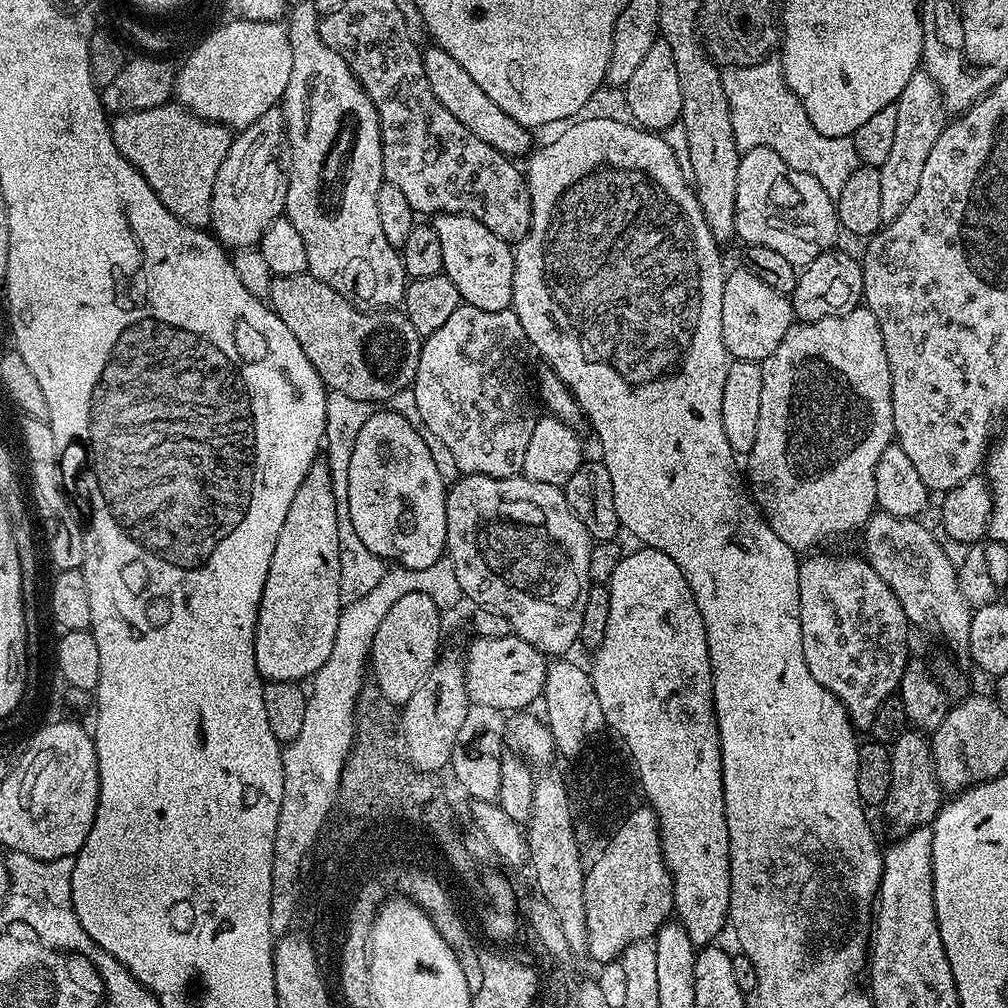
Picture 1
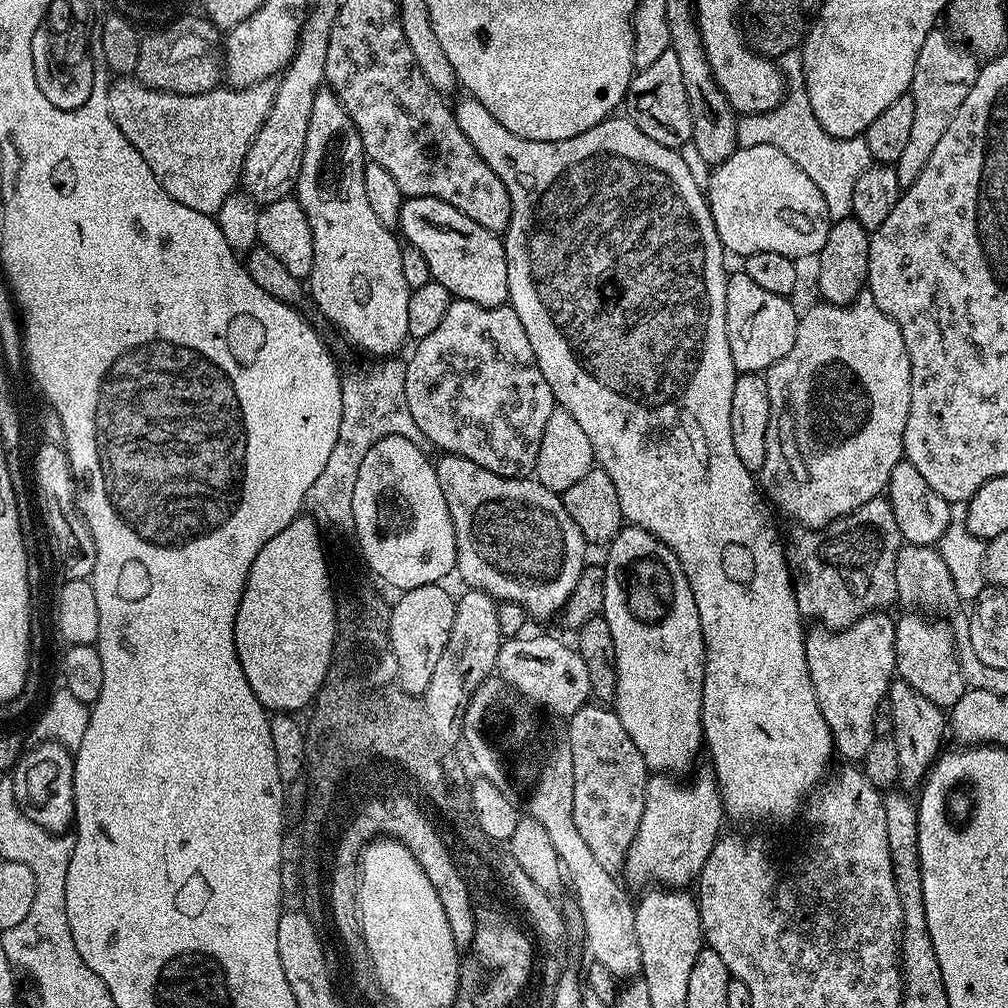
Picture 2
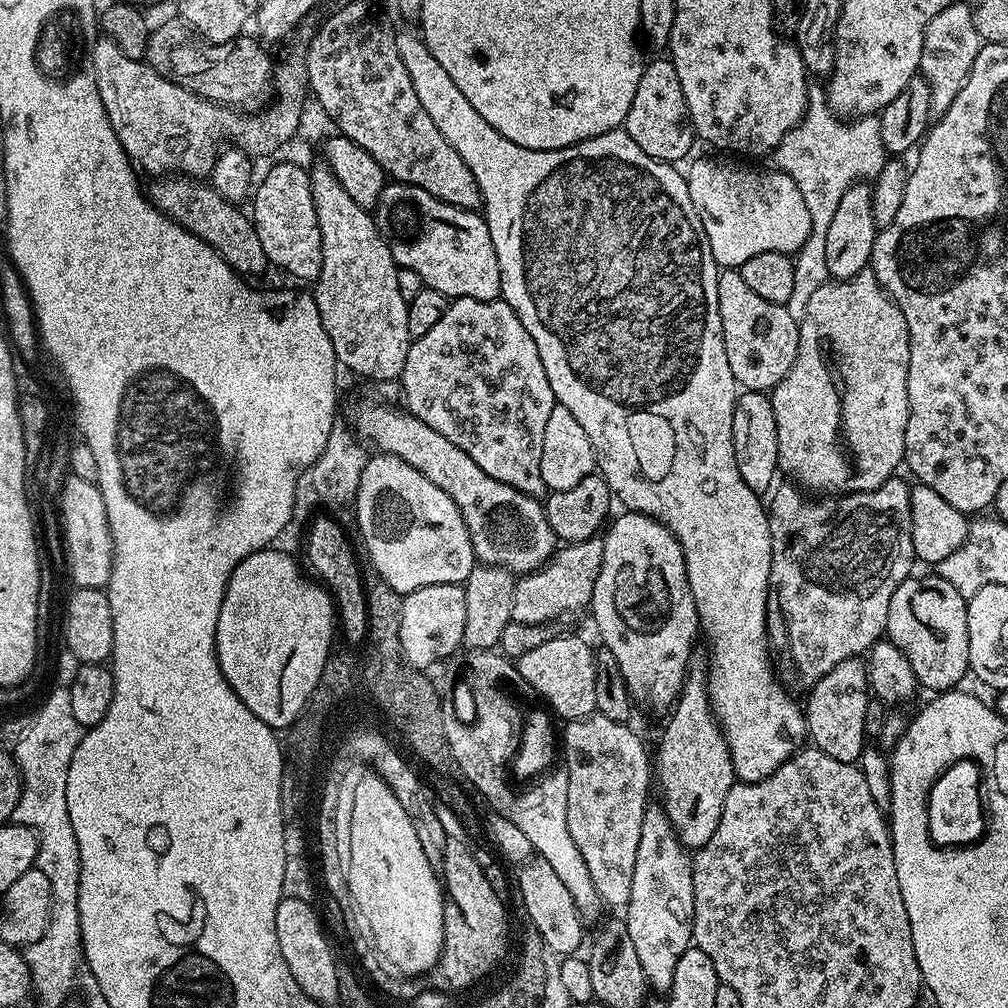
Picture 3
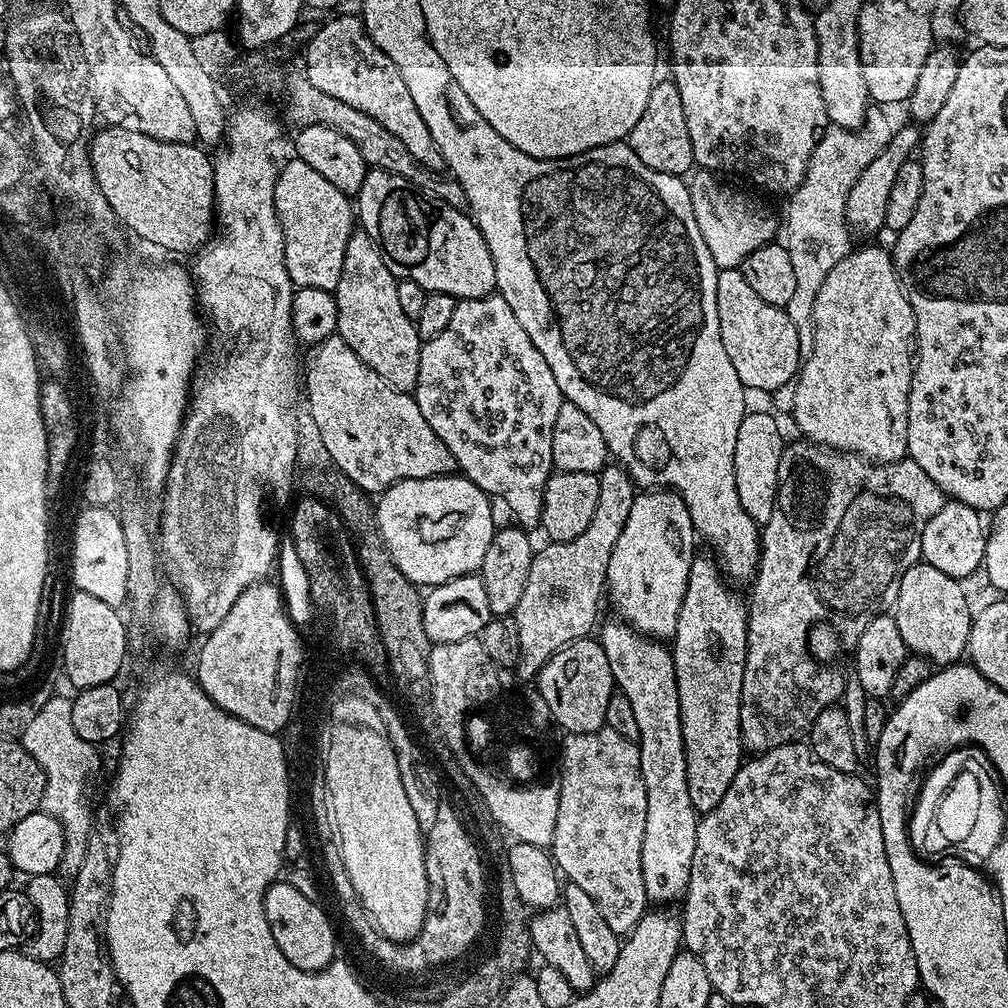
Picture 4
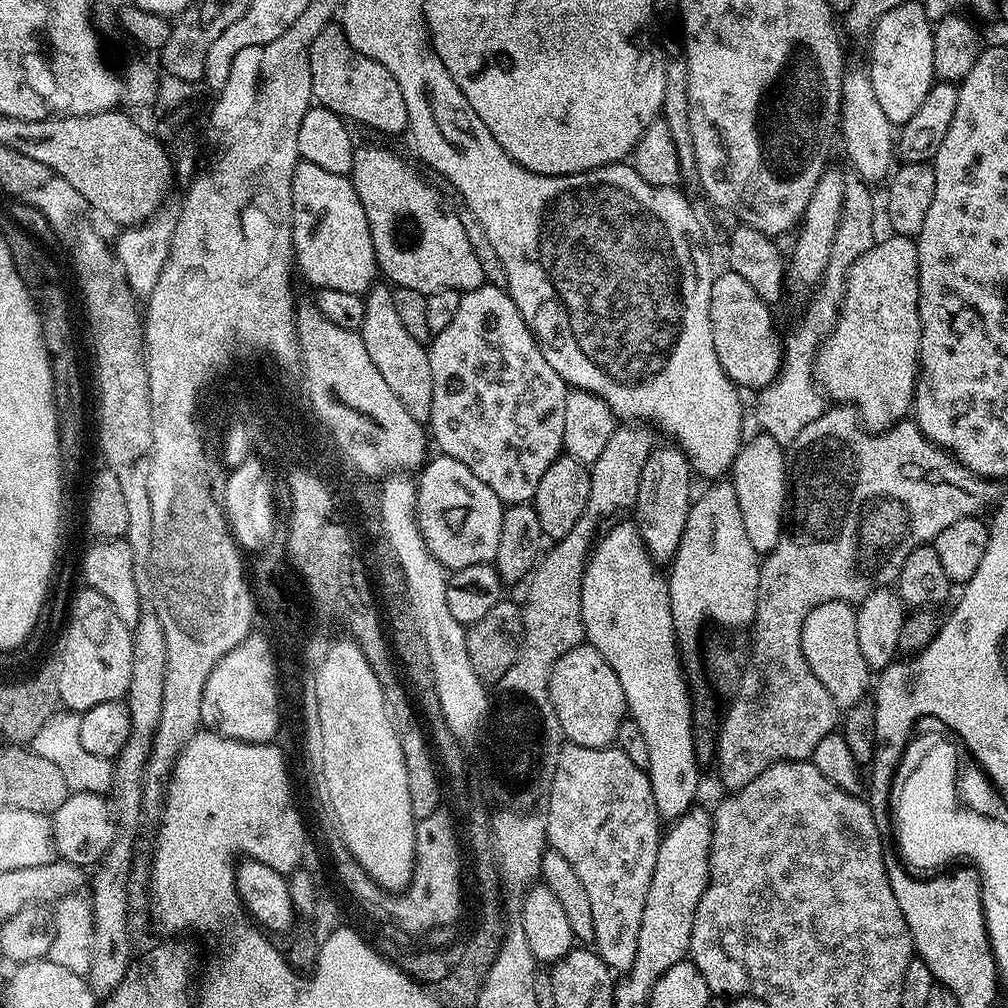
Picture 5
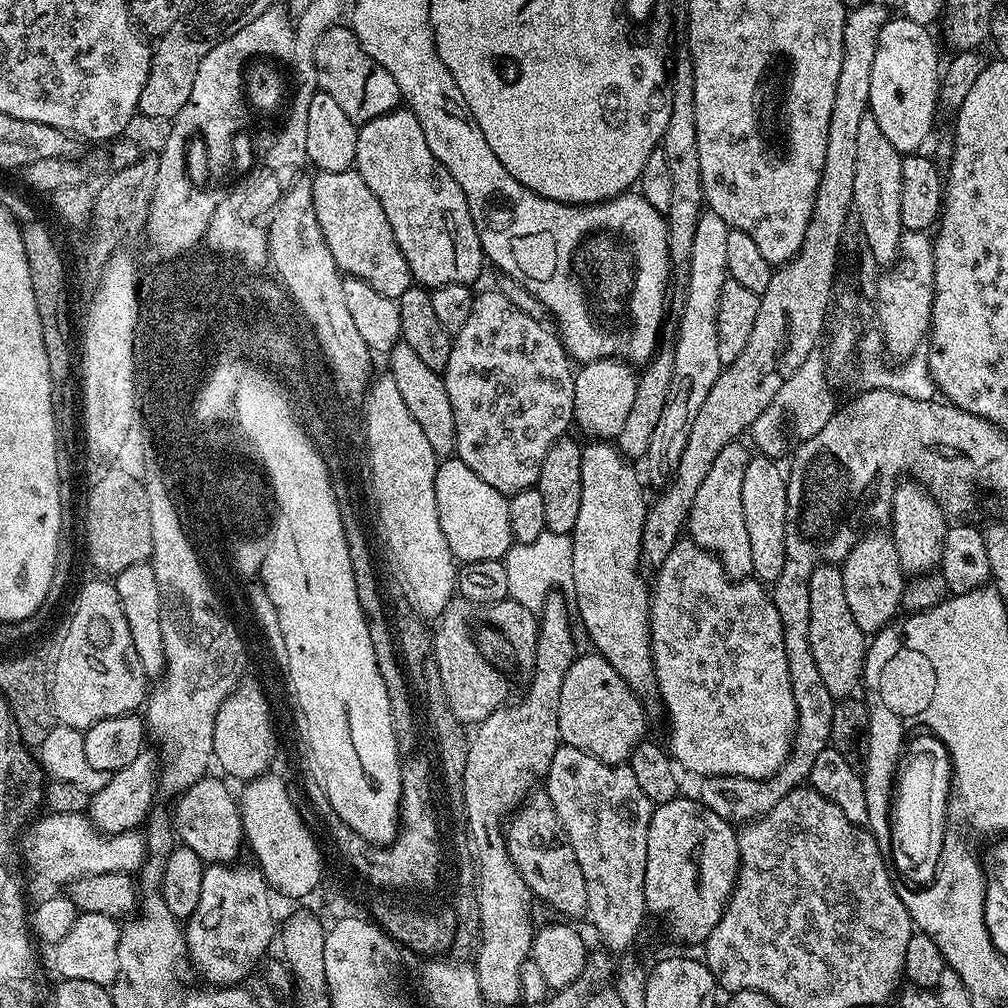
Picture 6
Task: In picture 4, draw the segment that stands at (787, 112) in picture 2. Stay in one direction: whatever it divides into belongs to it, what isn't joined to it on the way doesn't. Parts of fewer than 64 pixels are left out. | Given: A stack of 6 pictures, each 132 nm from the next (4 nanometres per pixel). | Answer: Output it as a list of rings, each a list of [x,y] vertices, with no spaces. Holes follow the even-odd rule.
[[[869,107],[864,124],[855,130],[829,127],[814,146],[802,182],[791,193],[786,247],[794,266],[795,289],[786,311],[801,330],[812,328],[814,298],[818,298],[818,290],[822,290],[826,274],[830,274],[830,270],[834,270],[834,266],[838,266],[853,247],[853,233],[846,218],[846,198],[850,194],[850,186],[858,182],[858,174],[862,174],[862,170],[866,170],[866,166],[870,166],[870,162],[874,162],[874,158],[878,158],[890,142],[894,124],[888,121],[884,112],[887,111],[883,107]]]

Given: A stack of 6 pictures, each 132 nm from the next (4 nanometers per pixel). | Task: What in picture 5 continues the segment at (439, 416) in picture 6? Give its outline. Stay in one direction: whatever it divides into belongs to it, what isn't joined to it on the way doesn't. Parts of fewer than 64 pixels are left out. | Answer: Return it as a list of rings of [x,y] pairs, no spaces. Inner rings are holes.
[[[387,283],[379,284],[369,288],[364,296],[364,321],[358,329],[360,337],[366,346],[366,354],[370,354],[370,362],[374,362],[378,374],[386,378],[386,386],[398,394],[402,406],[410,410],[415,420],[426,422],[430,418],[430,401],[434,398],[427,347],[410,338],[410,333],[398,319],[392,288]]]

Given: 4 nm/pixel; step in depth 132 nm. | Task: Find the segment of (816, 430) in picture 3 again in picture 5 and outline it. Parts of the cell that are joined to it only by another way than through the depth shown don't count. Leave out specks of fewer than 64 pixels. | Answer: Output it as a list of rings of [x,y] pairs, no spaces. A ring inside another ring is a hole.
[[[888,234],[888,237],[877,239],[862,258],[858,258],[848,268],[844,304],[840,307],[840,316],[836,319],[836,326],[828,335],[818,353],[818,380],[822,385],[822,392],[829,401],[840,406],[854,406],[860,423],[869,430],[883,430],[891,425],[900,423],[909,415],[914,404],[914,393],[918,379],[918,365],[920,363],[920,307],[918,306],[918,250],[916,241],[911,236],[897,236]]]

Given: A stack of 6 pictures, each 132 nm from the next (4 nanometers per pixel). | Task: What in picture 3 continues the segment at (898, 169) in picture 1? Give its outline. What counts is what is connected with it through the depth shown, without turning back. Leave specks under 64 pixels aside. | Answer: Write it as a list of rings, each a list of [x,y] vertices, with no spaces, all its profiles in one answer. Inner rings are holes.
[[[954,2],[946,6],[946,10],[934,14],[924,31],[919,75],[930,86],[930,110],[933,117],[938,118],[946,110],[950,110],[950,102],[958,98],[958,90],[962,90],[974,66],[974,58],[978,58],[980,53],[982,41],[974,26],[972,14],[973,9],[969,5],[967,8],[960,2]]]

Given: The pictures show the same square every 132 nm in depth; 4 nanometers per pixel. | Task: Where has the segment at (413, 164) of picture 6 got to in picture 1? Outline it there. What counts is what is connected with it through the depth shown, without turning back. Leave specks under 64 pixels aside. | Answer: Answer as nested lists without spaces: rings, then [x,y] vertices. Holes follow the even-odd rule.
[[[442,212],[433,215],[430,223],[442,241],[443,275],[454,282],[461,301],[470,306],[478,306],[478,310],[497,312],[511,308],[516,265],[513,245],[482,226],[480,220],[462,214]]]

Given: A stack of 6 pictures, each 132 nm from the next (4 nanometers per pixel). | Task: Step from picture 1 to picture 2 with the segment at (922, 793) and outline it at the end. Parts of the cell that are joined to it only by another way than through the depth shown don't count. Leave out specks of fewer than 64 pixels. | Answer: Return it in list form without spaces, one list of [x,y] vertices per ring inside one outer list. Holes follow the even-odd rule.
[[[896,678],[890,687],[886,703],[892,719],[892,731],[890,739],[894,746],[898,746],[898,770],[900,771],[899,783],[923,785],[924,778],[932,765],[941,755],[940,742],[946,738],[946,712],[928,698],[922,698],[914,686],[910,686],[905,680]]]

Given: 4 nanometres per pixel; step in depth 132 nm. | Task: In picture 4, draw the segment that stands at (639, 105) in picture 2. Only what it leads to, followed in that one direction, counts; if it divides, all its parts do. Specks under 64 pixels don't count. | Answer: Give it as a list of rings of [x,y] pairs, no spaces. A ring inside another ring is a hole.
[[[657,79],[650,90],[646,110],[642,110],[642,118],[638,118],[638,126],[630,130],[626,142],[632,147],[634,154],[638,154],[638,158],[642,158],[646,166],[650,166],[650,170],[684,178],[693,171],[694,150],[690,146],[690,130],[686,130],[686,110],[682,110],[682,94],[678,94],[675,79],[667,79]]]

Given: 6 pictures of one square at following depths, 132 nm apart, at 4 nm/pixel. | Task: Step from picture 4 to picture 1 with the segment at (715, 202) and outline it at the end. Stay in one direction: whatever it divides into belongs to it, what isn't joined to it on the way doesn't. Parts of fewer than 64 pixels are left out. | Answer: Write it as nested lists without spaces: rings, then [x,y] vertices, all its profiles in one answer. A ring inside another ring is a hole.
[[[755,148],[743,153],[738,166],[738,198],[736,199],[736,234],[745,245],[770,246],[770,250],[782,254],[791,264],[806,266],[818,258],[818,254],[829,251],[836,240],[838,221],[836,201],[810,174],[794,170],[769,148]]]

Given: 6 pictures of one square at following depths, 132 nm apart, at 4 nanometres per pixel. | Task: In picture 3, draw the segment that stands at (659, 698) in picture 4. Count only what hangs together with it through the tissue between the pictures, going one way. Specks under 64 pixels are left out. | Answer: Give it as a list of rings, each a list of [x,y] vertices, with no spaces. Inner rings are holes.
[[[649,803],[644,810],[642,818],[642,838],[638,838],[638,854],[634,854],[634,882],[630,882],[630,898],[626,905],[626,923],[628,925],[628,933],[630,939],[634,941],[634,951],[638,954],[638,962],[642,962],[642,970],[644,977],[648,979],[648,987],[653,993],[660,992],[666,994],[670,990],[670,986],[674,982],[674,969],[678,967],[678,958],[682,958],[682,954],[686,954],[686,950],[693,943],[692,939],[692,919],[694,918],[694,882],[692,881],[692,861],[689,849],[684,847],[680,841],[680,836],[674,830],[674,826],[670,822],[670,818],[665,814],[663,807],[659,803]]]

